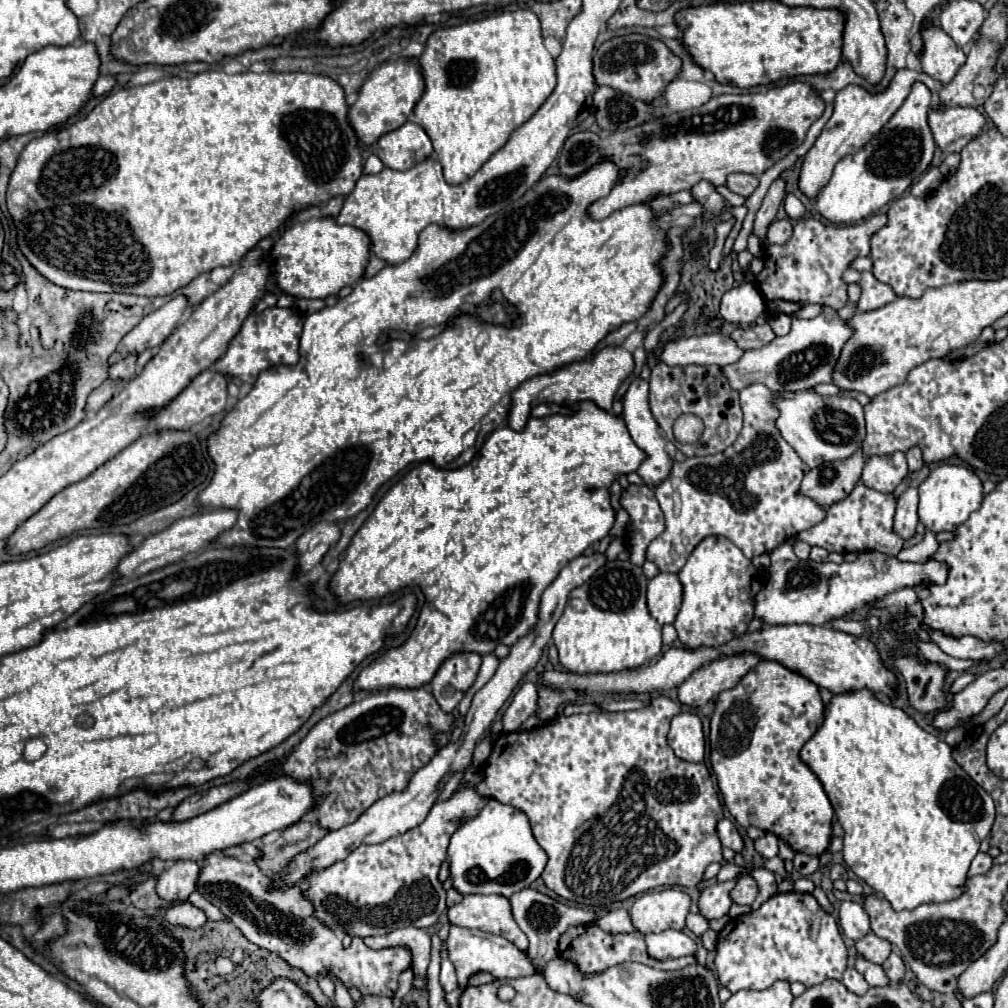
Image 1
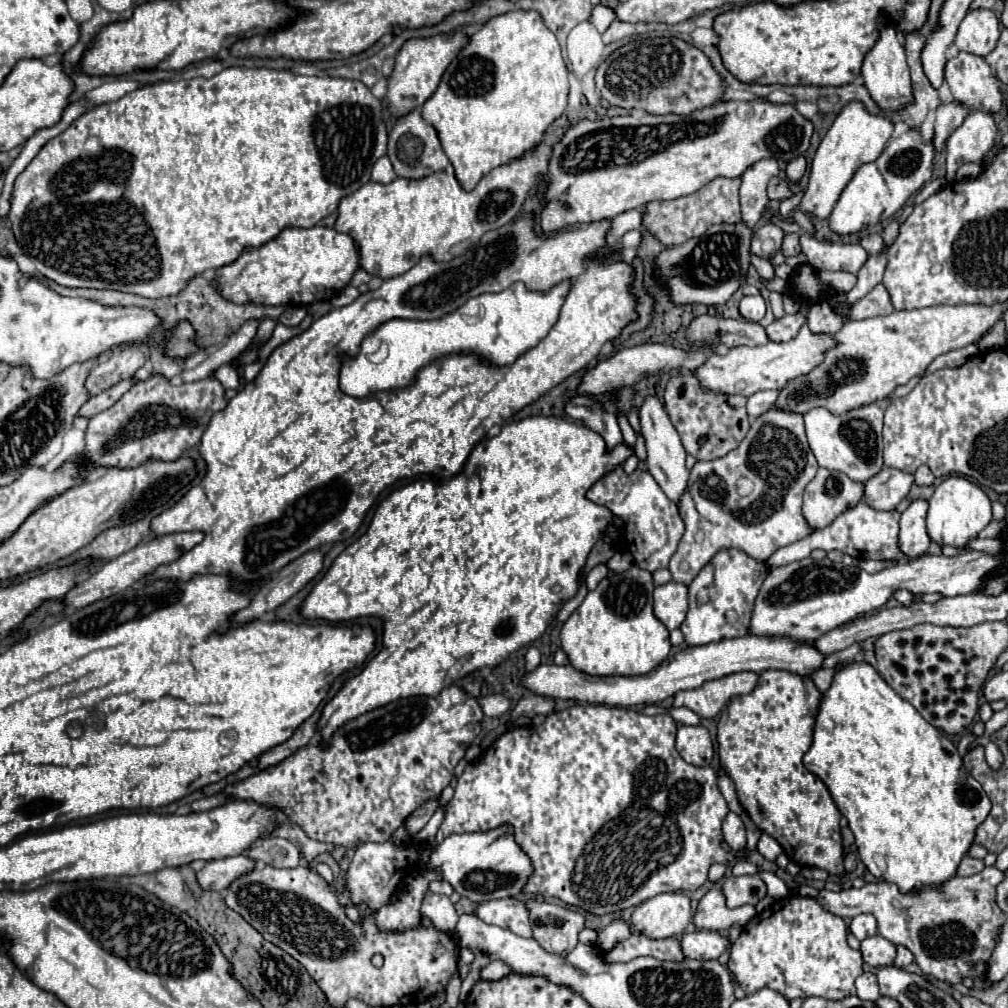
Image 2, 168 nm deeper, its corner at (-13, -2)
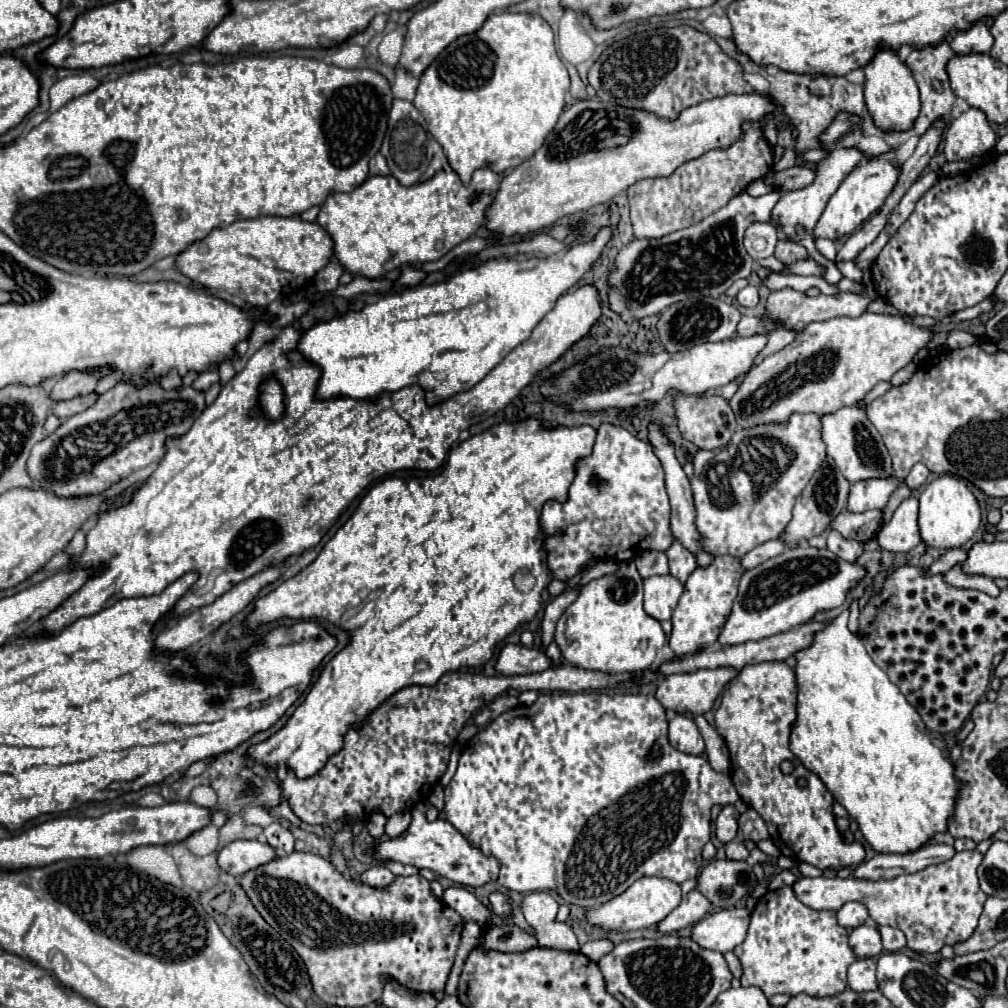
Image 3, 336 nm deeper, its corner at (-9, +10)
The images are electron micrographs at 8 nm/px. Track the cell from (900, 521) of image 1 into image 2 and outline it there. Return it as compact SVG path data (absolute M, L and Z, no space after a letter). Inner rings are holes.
M917 499L913 501L903 513L899 523L899 549L905 553L907 559L921 557L929 549L929 535L925 529L925 513L927 513L927 501Z

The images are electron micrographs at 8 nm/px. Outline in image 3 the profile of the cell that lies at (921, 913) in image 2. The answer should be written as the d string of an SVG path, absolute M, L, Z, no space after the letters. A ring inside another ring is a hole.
M961 851L953 859L943 861L939 865L925 867L913 875L901 875L893 879L827 879L827 877L801 877L793 891L797 897L811 909L841 909L843 903L859 901L869 909L869 917L877 925L891 925L905 933L907 947L921 953L939 953L945 945L955 945L959 941L967 941L977 921L983 913L983 903L987 895L979 887L977 869L983 861L979 851Z

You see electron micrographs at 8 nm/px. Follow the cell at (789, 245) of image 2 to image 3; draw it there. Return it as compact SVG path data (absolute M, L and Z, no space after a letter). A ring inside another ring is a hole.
M781 237L777 241L777 247L775 247L775 257L779 261L783 261L785 265L791 265L799 259L807 259L807 249L801 245L801 243L795 243L795 241L789 241L787 237Z

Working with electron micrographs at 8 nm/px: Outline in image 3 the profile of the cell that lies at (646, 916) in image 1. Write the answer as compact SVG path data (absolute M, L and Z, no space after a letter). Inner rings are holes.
M641 877L637 879L625 893L613 897L605 905L597 909L589 909L587 921L593 925L601 925L603 929L615 931L631 931L631 929L645 929L659 925L677 905L681 903L681 885L661 877Z

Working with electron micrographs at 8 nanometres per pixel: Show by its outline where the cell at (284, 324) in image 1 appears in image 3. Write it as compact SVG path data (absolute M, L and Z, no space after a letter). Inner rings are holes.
M203 371L203 373L199 375L199 379L193 381L193 387L195 387L195 389L209 389L209 385L213 385L213 383L217 383L217 381L219 381L219 375L217 375L217 373L213 373L213 371Z

